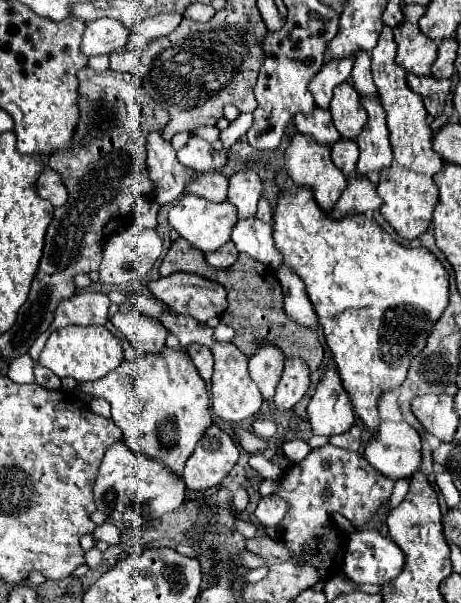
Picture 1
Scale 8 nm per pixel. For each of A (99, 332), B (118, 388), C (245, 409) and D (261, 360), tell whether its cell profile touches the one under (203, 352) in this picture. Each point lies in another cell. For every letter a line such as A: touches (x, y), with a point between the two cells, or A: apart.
A: apart
B: touches (195, 367)
C: touches (213, 366)
D: apart

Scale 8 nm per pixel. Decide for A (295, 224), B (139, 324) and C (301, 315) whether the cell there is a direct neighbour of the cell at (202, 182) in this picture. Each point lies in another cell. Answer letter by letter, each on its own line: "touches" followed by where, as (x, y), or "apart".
A: apart
B: apart
C: apart

